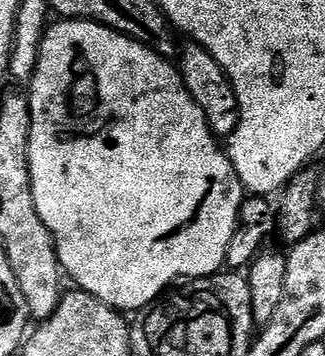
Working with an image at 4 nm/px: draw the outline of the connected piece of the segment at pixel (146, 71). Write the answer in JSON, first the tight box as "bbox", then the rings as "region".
{"bbox":[27,18,247,314],"region":[[[61,18],[50,23],[45,29],[45,37],[41,40],[39,50],[39,62],[28,85],[27,95],[31,106],[29,169],[35,210],[39,210],[39,218],[43,218],[47,230],[51,230],[64,275],[68,279],[70,276],[80,291],[90,292],[92,296],[122,314],[137,314],[148,308],[158,296],[182,278],[200,278],[222,271],[227,246],[237,229],[239,210],[241,203],[247,198],[247,193],[241,185],[239,174],[235,174],[235,166],[229,161],[226,149],[217,145],[220,144],[218,137],[213,135],[208,118],[203,114],[203,110],[199,110],[195,98],[183,82],[178,65],[172,59],[159,55],[146,44],[140,44],[139,41],[132,40],[105,24],[99,24],[96,20]]]}

